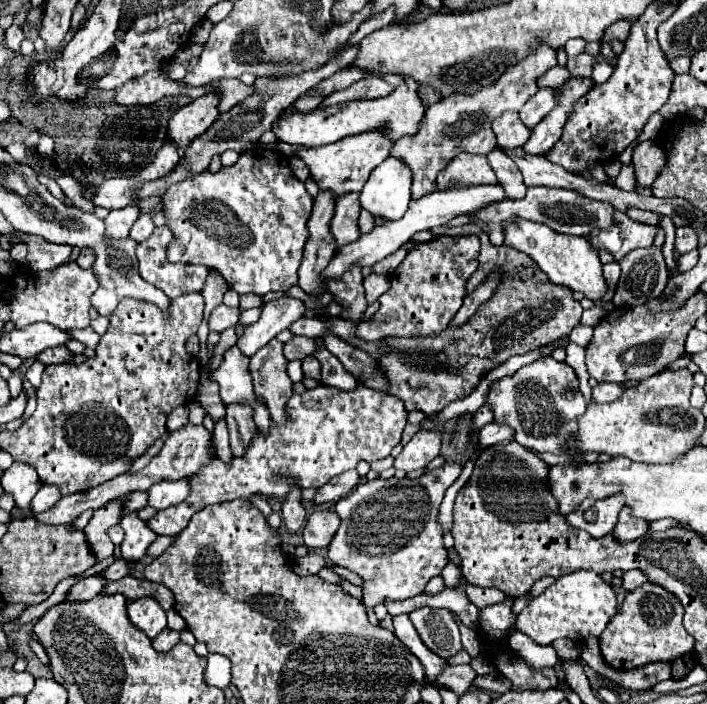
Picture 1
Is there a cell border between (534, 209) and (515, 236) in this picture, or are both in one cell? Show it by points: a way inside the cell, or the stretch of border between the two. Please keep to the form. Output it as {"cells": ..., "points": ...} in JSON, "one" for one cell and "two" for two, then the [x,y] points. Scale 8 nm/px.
{"cells":"two","points":[[503,243],[503,225],[516,218],[523,218],[530,220],[530,222],[546,225],[548,228],[555,230],[555,233],[586,237]]}

